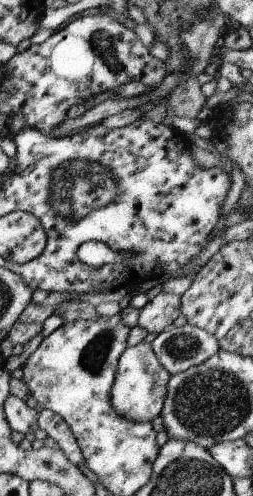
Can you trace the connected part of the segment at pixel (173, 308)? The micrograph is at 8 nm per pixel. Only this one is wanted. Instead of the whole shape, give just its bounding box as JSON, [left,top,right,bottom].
[136,291,180,334]

